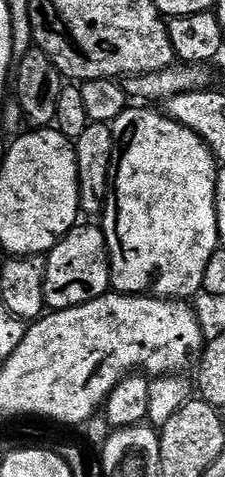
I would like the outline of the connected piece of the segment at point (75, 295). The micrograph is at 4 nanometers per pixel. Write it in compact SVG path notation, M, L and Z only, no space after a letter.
M98 224L73 226L45 255L44 296L51 311L76 308L96 300L111 289L110 254L106 250L106 231Z

